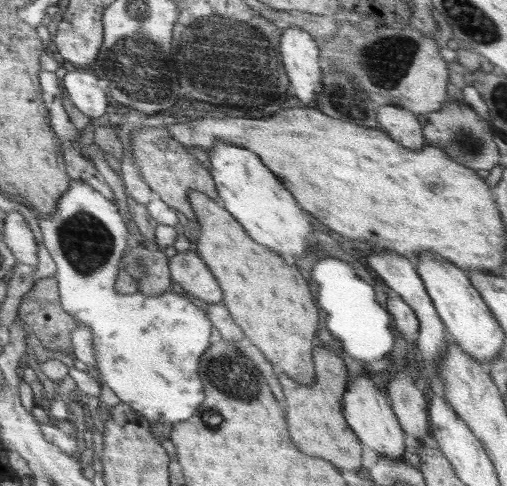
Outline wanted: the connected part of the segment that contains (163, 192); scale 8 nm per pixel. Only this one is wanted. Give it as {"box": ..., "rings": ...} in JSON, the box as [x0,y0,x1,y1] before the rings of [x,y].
{"box":[131,127,223,220],"rings":[[[143,127],[131,133],[131,147],[135,165],[139,167],[139,172],[152,190],[153,196],[159,197],[174,210],[181,211],[189,220],[195,217],[188,200],[188,191],[200,191],[214,199],[220,206],[223,205],[210,172],[195,158],[191,150],[177,143],[165,127]]]}

